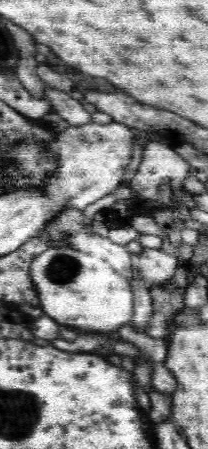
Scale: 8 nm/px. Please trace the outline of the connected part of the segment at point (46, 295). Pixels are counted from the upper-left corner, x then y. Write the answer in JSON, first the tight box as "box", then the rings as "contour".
{"box":[30,247,133,334],"contour":[[[72,247],[50,248],[33,260],[30,271],[44,314],[60,324],[82,328],[82,332],[106,334],[131,322],[133,290],[130,282],[106,261]]]}

